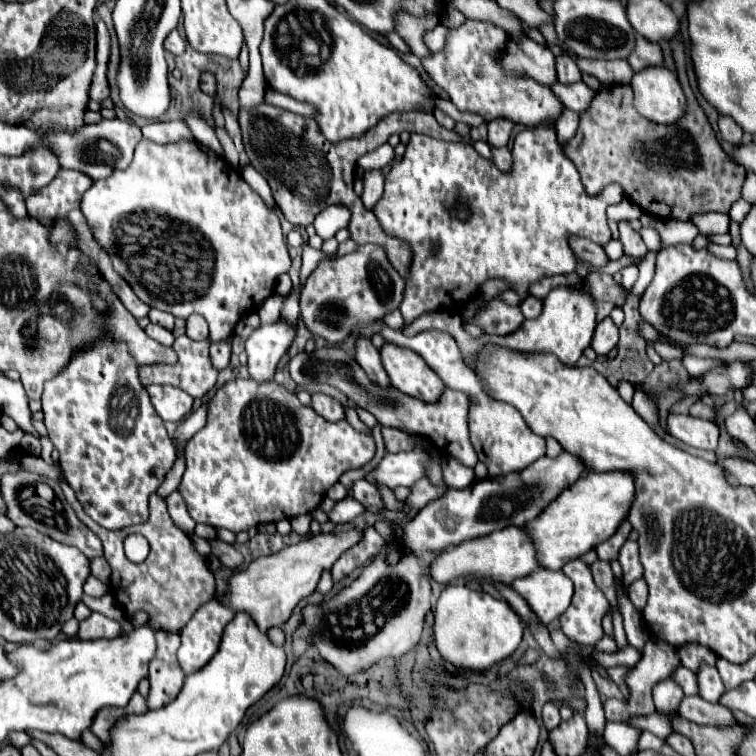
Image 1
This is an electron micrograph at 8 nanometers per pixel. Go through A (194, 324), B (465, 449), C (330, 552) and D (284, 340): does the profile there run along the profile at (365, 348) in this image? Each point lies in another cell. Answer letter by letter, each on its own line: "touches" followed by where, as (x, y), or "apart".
A: apart
B: touches (369, 377)
C: apart
D: apart

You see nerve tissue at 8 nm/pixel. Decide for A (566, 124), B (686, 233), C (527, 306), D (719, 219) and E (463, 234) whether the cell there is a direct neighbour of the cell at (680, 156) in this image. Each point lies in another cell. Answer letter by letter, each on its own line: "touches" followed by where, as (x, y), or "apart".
A: touches (575, 132)
B: touches (666, 220)
C: apart
D: touches (709, 212)
E: touches (582, 183)

